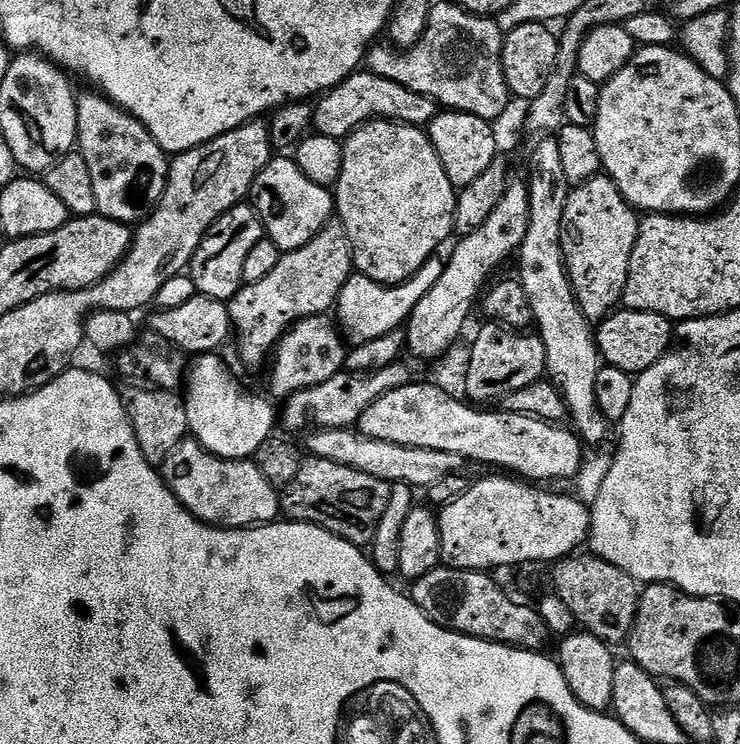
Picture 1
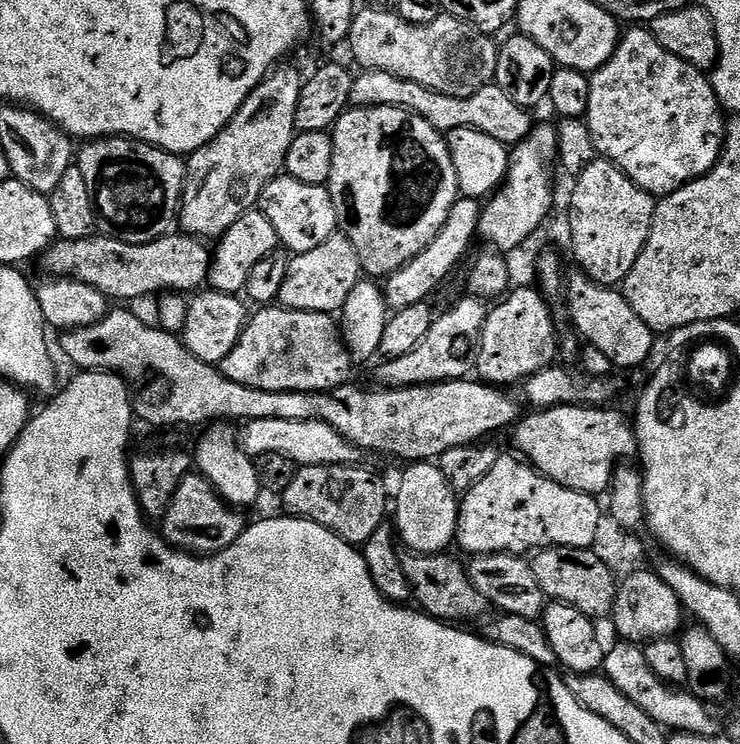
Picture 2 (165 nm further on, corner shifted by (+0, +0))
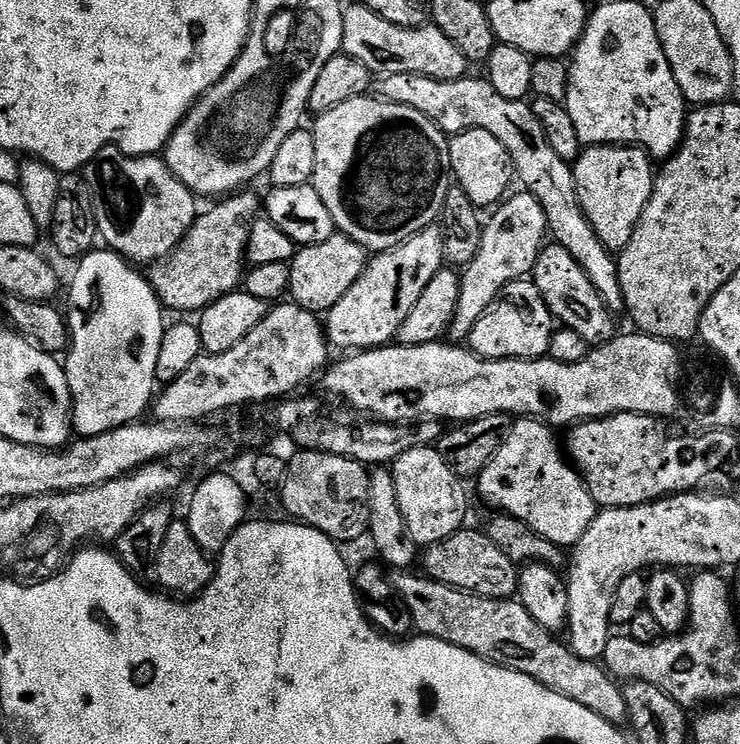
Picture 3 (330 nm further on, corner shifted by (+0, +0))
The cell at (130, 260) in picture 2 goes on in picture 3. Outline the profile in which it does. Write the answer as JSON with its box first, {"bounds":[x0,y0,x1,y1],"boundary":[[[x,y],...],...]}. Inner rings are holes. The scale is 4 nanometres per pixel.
{"bounds":[147,190,262,314],"boundary":[[[241,190],[220,198],[209,212],[201,211],[182,242],[166,260],[155,261],[147,269],[148,281],[165,309],[199,314],[218,298],[237,291],[246,275],[248,243],[254,222],[261,219],[262,200],[252,190]]]}

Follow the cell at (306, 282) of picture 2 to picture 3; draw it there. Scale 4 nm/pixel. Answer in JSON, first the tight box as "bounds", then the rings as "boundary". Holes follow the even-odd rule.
{"bounds":[288,234,369,314],"boundary":[[[343,234],[326,238],[326,242],[321,244],[301,247],[290,262],[288,291],[291,303],[317,314],[328,313],[340,301],[342,294],[346,294],[346,290],[358,282],[369,259],[369,253],[362,245]]]}

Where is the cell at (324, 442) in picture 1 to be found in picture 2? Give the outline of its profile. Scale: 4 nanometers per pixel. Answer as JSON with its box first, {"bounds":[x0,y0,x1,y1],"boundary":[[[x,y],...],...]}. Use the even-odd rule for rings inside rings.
{"bounds":[239,418,361,466],"boundary":[[[262,418],[250,420],[243,425],[244,433],[240,432],[239,446],[252,458],[262,454],[286,454],[298,466],[334,466],[335,464],[361,463],[361,449],[354,447],[334,426],[326,426],[326,422],[303,420],[290,422],[286,418]]]}

